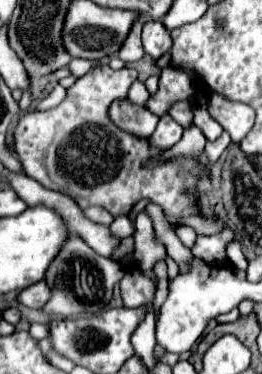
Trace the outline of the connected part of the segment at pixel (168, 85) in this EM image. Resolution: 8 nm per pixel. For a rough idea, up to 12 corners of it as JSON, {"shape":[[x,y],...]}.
{"shape":[[181,68],[161,72],[157,94],[145,106],[165,116],[171,102],[197,92],[195,78]]}

